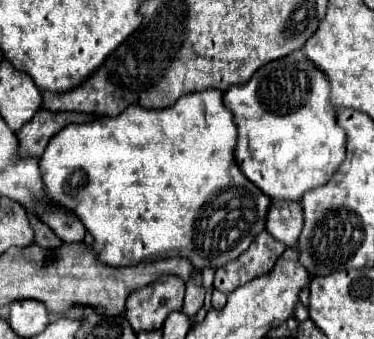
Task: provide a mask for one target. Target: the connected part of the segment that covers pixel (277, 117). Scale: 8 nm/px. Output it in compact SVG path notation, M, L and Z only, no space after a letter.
M298 50L258 68L250 82L230 86L222 96L222 102L232 112L238 128L234 158L242 174L272 200L300 200L306 190L326 184L344 162L346 134L336 124L336 108L328 102L328 94L330 82L326 76L304 56L302 50Z

